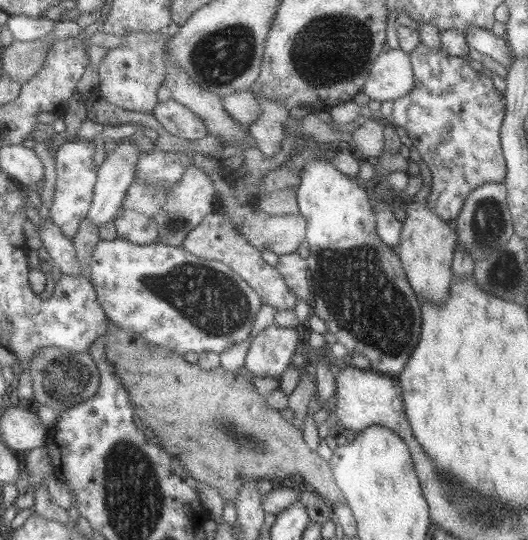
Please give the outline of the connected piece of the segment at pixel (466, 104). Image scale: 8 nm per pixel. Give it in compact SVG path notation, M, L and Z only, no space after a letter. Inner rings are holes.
M421 42L413 52L410 52L410 61L415 78L415 85L413 85L411 93L402 96L397 100L385 102L380 110L383 117L390 121L393 126L403 127L408 132L413 145L420 153L420 158L423 159L423 162L427 163L427 166L431 169L431 173L433 173L432 190L425 200L425 202L427 202L427 207L431 207L431 211L435 212L435 215L441 217L443 221L450 222L451 220L456 220L458 218L461 209L465 204L465 199L471 195L471 192L475 191L475 188L478 188L483 184L498 184L499 182L503 182L506 178L506 161L502 152L500 140L500 131L506 110L504 106L504 98L501 91L493 85L492 78L481 71L475 71L464 57L453 56L443 48L437 50L431 49L431 47Z

